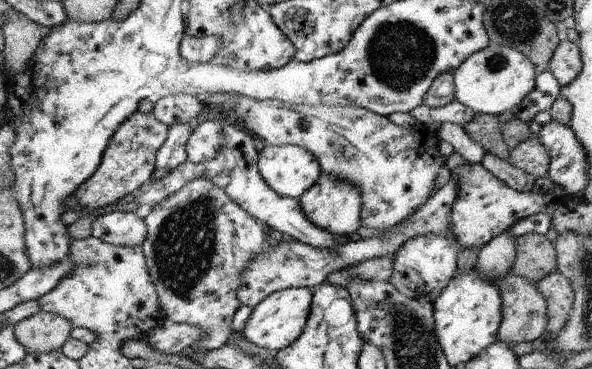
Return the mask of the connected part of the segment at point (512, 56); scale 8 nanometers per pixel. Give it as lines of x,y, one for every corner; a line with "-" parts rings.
492,42
489,48
475,52
453,71
454,100
475,113
499,115
517,107
534,90
538,73
537,64
519,49

